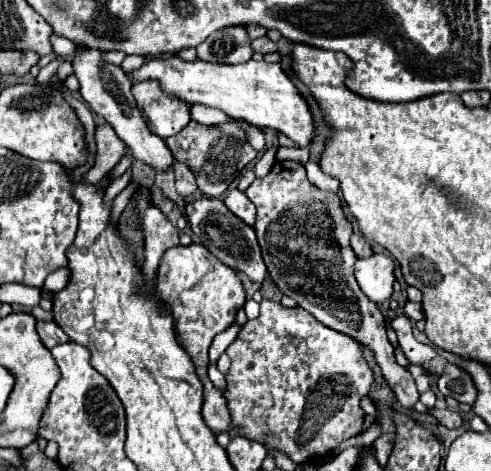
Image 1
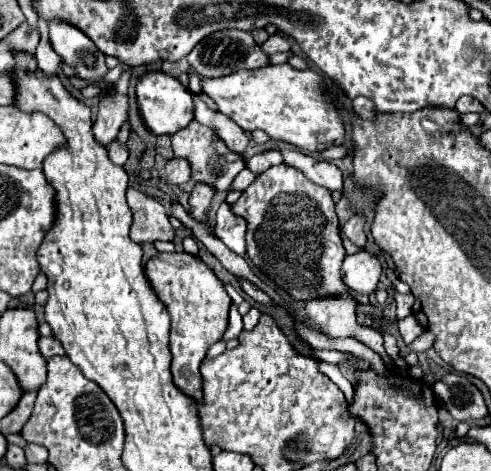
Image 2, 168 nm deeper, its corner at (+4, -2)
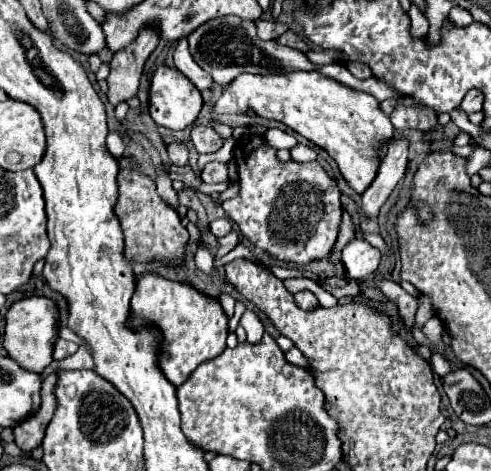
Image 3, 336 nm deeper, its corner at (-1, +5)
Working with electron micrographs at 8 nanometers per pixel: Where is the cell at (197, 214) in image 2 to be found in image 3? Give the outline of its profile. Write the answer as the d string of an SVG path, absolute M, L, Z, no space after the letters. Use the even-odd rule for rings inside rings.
M218 161L208 163L208 165L204 167L204 171L202 171L200 177L202 177L204 183L224 183L224 181L228 181L226 163L218 163Z

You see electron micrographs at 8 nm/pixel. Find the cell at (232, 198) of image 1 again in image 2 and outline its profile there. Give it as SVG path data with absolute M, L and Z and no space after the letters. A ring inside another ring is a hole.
M221 204L215 218L215 238L219 238L235 254L245 256L245 230L247 222L241 216L235 216L229 204Z

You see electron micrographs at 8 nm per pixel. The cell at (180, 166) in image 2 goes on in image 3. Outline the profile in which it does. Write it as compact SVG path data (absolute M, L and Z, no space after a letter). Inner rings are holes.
M170 143L168 157L174 165L188 165L188 149L184 143Z

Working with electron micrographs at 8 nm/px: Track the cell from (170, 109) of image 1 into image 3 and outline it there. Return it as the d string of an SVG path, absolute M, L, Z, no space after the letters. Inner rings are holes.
M158 67L148 87L150 115L160 127L186 129L190 127L200 109L200 91L174 67Z

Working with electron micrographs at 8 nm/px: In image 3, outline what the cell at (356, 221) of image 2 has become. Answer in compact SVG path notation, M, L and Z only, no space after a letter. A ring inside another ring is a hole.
M398 135L396 141L390 143L388 153L378 169L376 179L362 195L362 211L366 219L376 219L380 207L386 203L390 193L396 189L398 181L404 177L408 163L408 139L406 135Z

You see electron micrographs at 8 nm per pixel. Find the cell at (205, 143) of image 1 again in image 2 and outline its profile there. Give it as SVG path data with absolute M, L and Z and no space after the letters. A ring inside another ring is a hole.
M193 120L187 128L173 134L173 152L175 152L175 156L185 158L191 164L191 176L195 178L195 182L207 182L207 184L215 186L219 192L227 192L233 178L245 168L241 156L231 152L225 146L225 142L213 134L213 130L209 126L203 126L197 120Z

